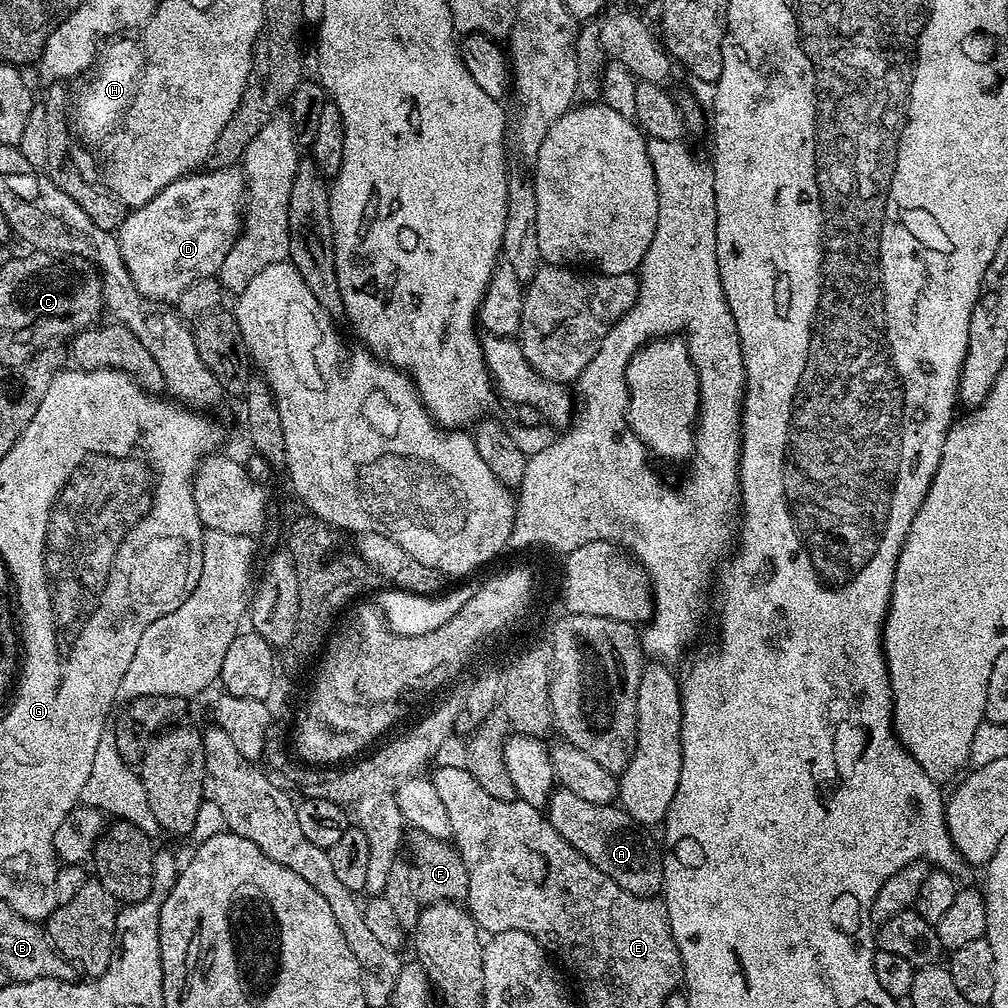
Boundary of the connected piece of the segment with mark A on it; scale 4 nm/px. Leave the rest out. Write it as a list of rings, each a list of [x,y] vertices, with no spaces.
[[[555,789],[546,805],[548,821],[558,831],[560,837],[570,842],[586,862],[598,866],[606,878],[618,882],[622,890],[635,896],[661,895],[664,887],[664,862],[662,852],[648,841],[643,827],[637,825],[629,812],[615,803],[595,804],[586,802],[572,792]]]

